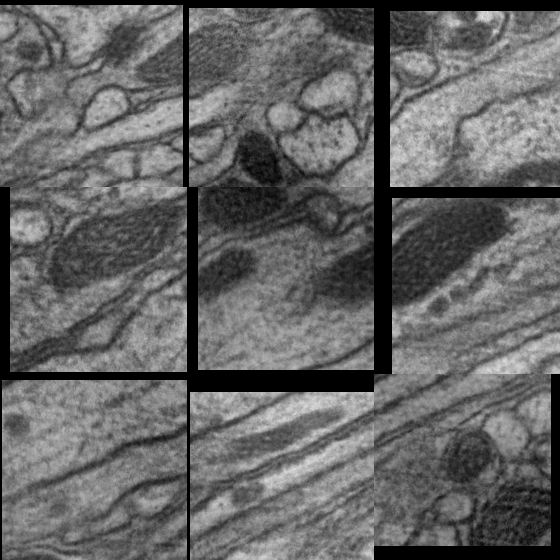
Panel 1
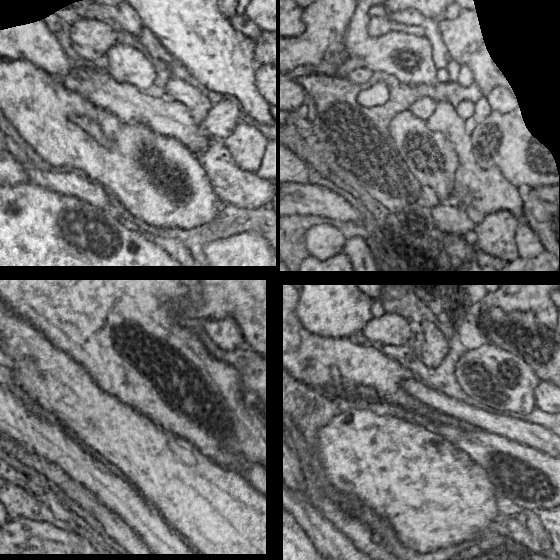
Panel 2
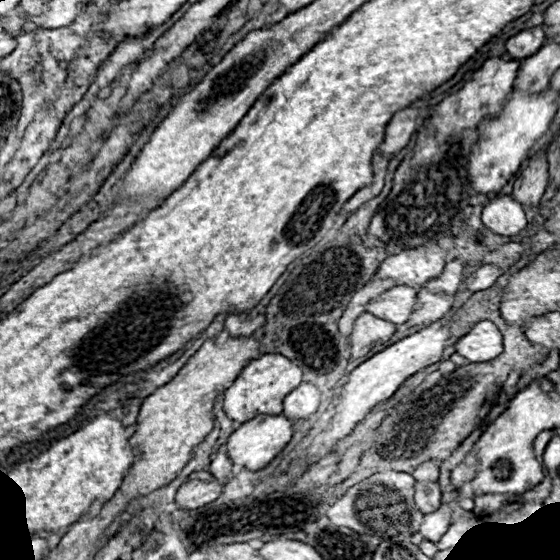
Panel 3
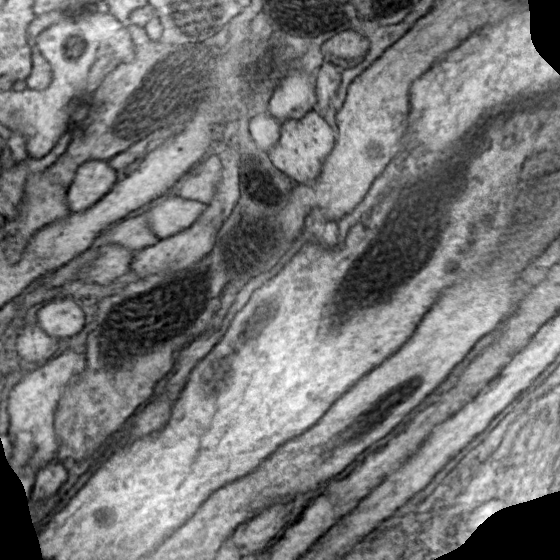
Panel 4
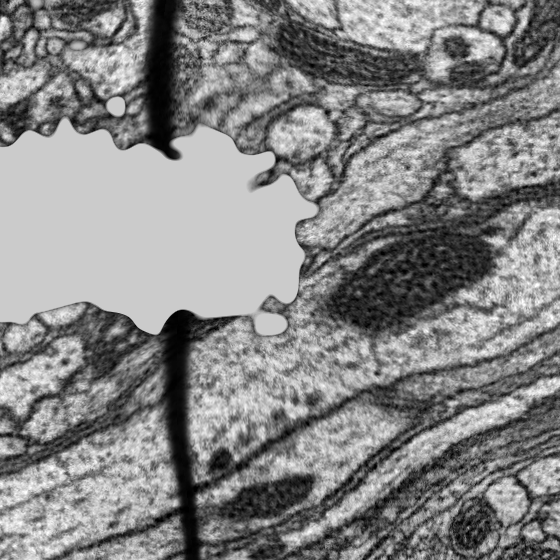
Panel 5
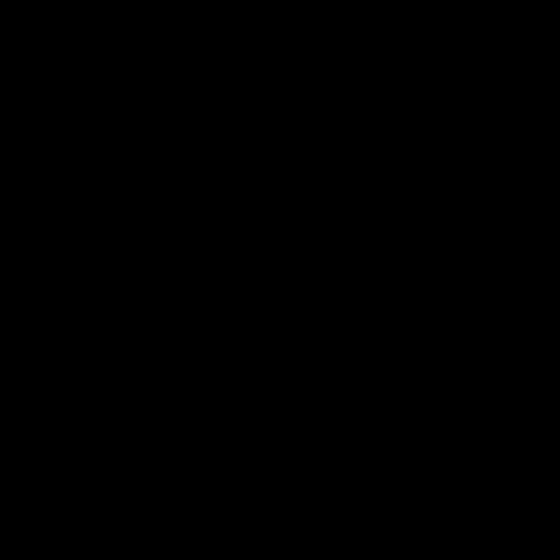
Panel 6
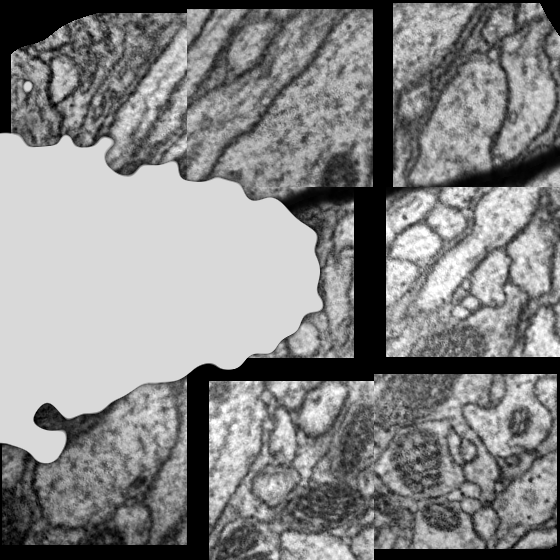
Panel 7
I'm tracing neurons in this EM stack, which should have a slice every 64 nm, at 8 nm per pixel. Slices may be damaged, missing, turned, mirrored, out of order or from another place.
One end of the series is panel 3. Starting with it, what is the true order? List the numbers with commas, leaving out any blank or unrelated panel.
3, 5, 1, 4, 7, 2

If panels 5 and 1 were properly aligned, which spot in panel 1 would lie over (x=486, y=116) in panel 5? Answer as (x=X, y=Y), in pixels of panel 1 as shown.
(x=491, y=83)

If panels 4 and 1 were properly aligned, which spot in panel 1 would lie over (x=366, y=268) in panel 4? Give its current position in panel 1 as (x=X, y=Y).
(x=350, y=269)

